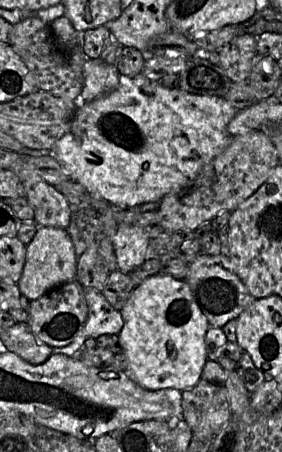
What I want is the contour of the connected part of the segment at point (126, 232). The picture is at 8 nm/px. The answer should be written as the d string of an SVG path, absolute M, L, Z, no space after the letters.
M134 224L119 225L113 237L117 271L129 274L141 266L149 258L150 241Z

